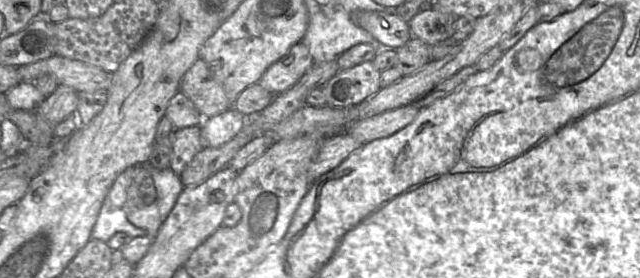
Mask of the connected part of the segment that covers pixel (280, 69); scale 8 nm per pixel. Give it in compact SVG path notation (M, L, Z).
M299 42L268 68L258 83L276 96L298 82L314 64L307 46Z

